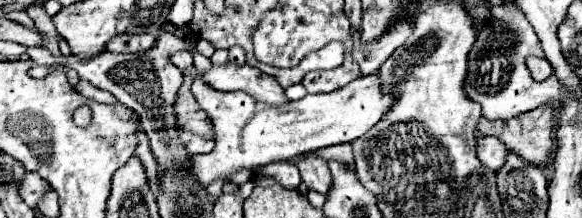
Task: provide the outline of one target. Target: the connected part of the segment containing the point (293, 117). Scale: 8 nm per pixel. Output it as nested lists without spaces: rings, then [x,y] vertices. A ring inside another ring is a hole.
[[[379,74],[361,76],[349,82],[345,88],[331,94],[307,94],[297,102],[285,102],[283,106],[267,106],[255,102],[243,92],[219,92],[207,86],[199,76],[193,80],[191,92],[199,106],[209,114],[215,134],[215,150],[211,154],[193,156],[189,172],[207,186],[215,178],[229,178],[243,168],[257,168],[263,164],[289,160],[303,152],[353,142],[371,130],[387,110],[393,106],[393,94],[381,90]]]

